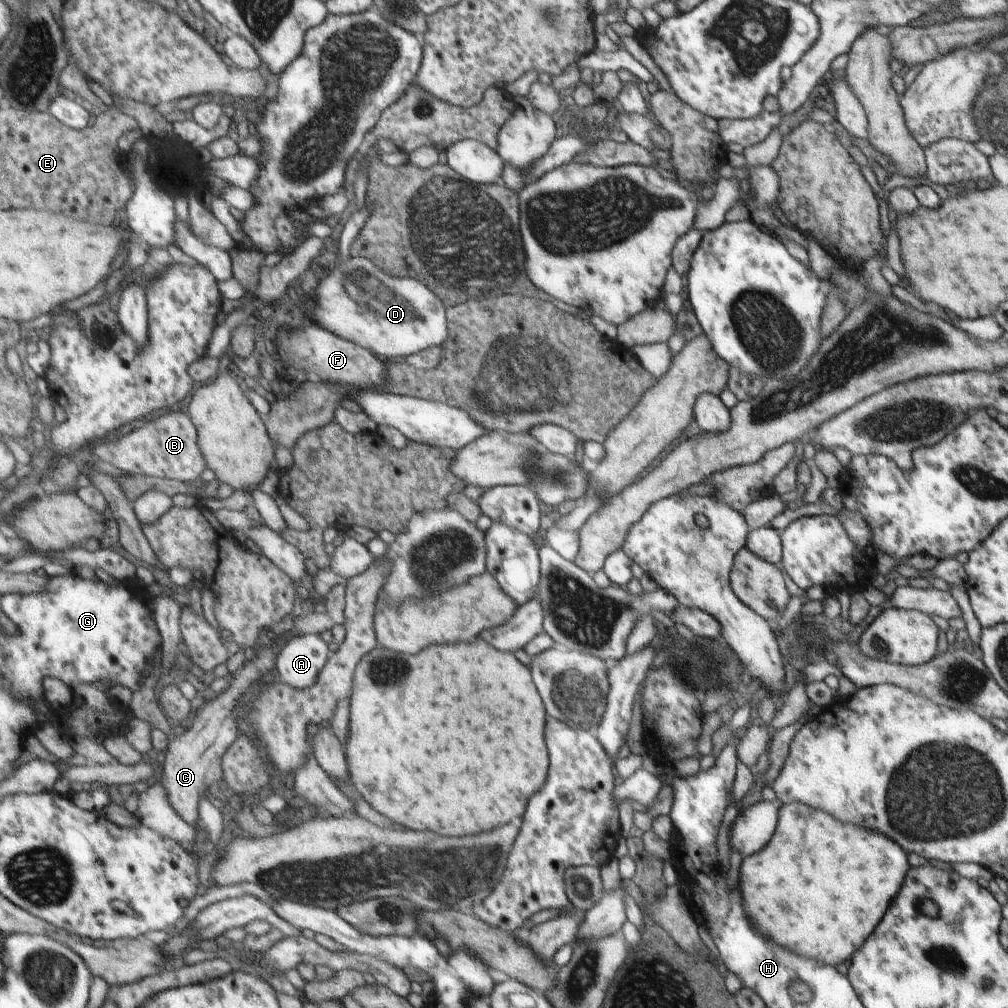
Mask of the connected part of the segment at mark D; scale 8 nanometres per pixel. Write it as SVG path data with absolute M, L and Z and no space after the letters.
M353 258L346 266L336 266L336 270L328 271L324 280L319 282L318 292L314 290L312 298L316 304L310 308L314 320L327 330L332 330L338 336L352 340L368 350L372 350L382 360L396 358L408 360L418 352L428 348L443 347L451 338L448 325L448 310L444 300L428 288L428 284L416 278L392 278L390 272L384 272L382 265L377 265L368 258Z

